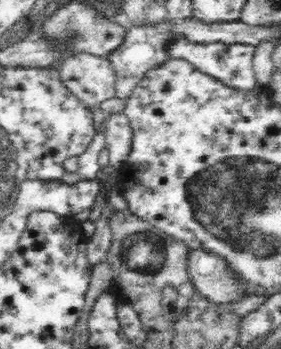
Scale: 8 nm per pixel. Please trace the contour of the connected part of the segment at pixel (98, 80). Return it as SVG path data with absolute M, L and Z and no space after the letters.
M76 52L57 66L62 82L90 108L116 97L117 75L108 57Z

